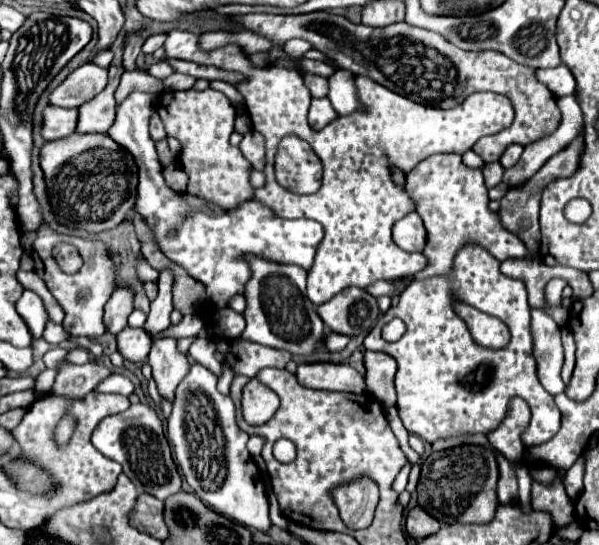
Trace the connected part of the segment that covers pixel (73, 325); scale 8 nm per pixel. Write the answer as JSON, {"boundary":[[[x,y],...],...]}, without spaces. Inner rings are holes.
{"boundary":[[[43,224],[37,230],[37,238],[33,242],[33,260],[35,260],[35,274],[39,274],[49,292],[57,298],[57,302],[61,304],[61,308],[65,310],[65,320],[63,326],[71,336],[87,336],[87,338],[99,338],[105,332],[105,322],[103,322],[103,306],[109,300],[109,296],[113,294],[113,290],[117,288],[117,276],[115,276],[115,262],[109,254],[109,246],[105,246],[103,242],[95,242],[95,240],[85,240],[85,238],[77,238],[77,236],[63,236],[59,232],[53,232],[47,224]],[[51,240],[59,240],[59,242],[73,242],[81,256],[83,256],[83,268],[75,274],[65,274],[61,272],[61,268],[57,266],[57,262],[51,256]]]}

